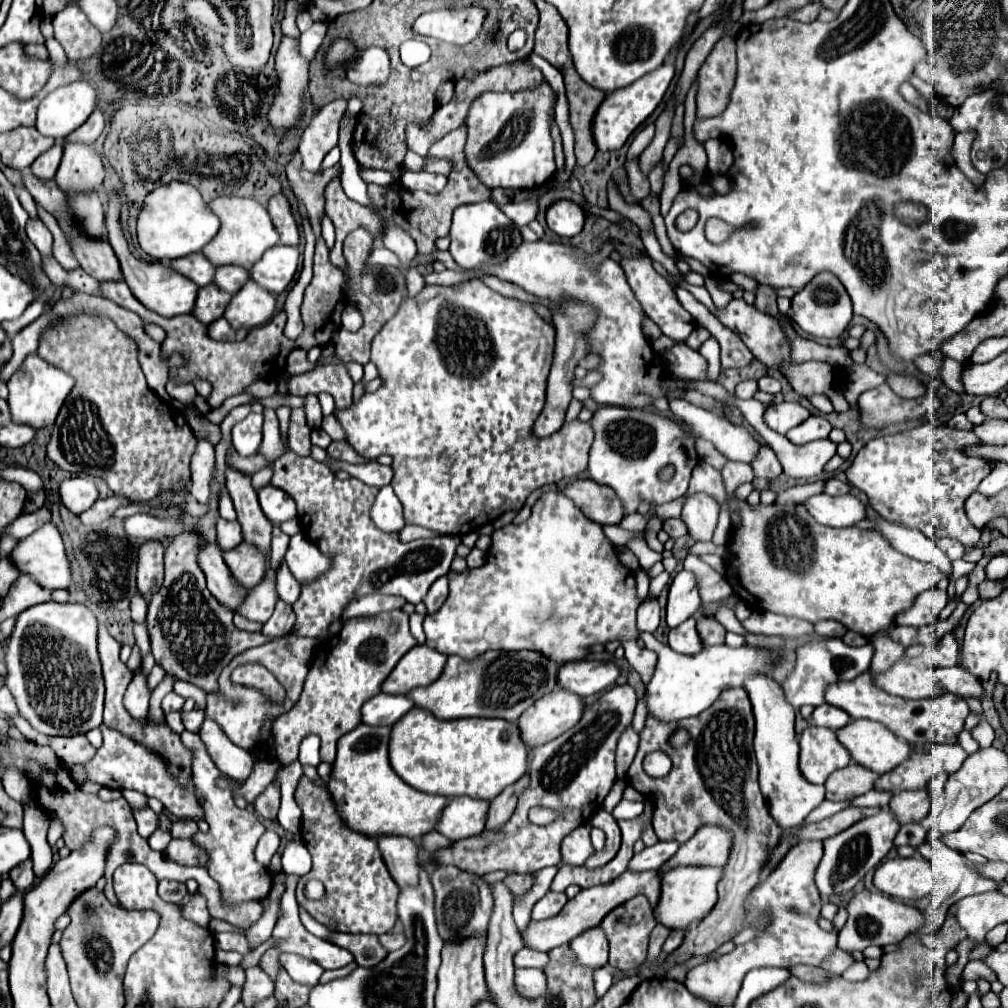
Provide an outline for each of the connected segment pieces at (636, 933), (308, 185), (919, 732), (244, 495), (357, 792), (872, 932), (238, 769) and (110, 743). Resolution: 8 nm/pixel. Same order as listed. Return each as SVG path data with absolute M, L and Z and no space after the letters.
M636 895L628 899L626 903L622 903L620 907L612 909L600 923L600 927L606 931L608 941L610 941L610 961L608 963L620 971L638 969L646 959L648 935L654 929L654 925L656 923L652 917L652 907L644 895Z
M292 159L286 165L286 175L290 181L290 187L294 191L294 195L302 201L302 205L308 211L310 223L314 227L316 237L320 237L320 213L324 213L324 199L320 199L320 191L324 191L324 187L340 173L340 165L334 165L330 169L326 169L322 175L314 175L308 171L302 171L300 167L300 159Z
M870 673L860 675L848 683L830 685L826 691L826 703L844 709L852 719L870 719L882 723L894 735L904 737L906 741L914 743L942 743L942 745L956 745L958 733L964 729L964 719L968 717L968 703L958 695L934 695L928 699L908 701L902 697L892 697L880 689L876 689L870 681Z
M226 467L226 489L234 501L238 523L242 525L244 543L250 543L262 551L266 557L266 573L264 579L274 581L276 573L270 567L270 537L272 537L272 523L266 519L266 515L260 509L258 495L250 485L250 477L234 471L232 467Z
M360 723L338 741L338 755L328 779L328 791L336 811L348 829L368 837L404 835L418 839L432 831L438 815L446 805L446 797L428 795L406 785L388 763L390 727L370 727Z
M858 891L850 903L848 903L848 921L846 925L840 929L838 933L838 947L844 951L862 951L870 945L876 947L884 947L884 945L892 945L892 943L900 943L906 935L916 933L918 929L922 929L928 923L928 915L922 913L916 907L904 905L902 901L896 901L888 895L882 895L878 891Z
M206 719L200 727L200 739L204 741L210 759L214 761L214 765L234 777L234 779L248 779L248 775L254 769L254 759L248 751L236 747L220 729L220 725L212 719Z
M100 725L104 743L98 749L96 757L86 763L86 771L88 771L88 779L104 785L104 787L112 787L112 789L134 789L140 791L148 797L156 797L158 801L164 803L164 807L178 819L204 819L204 811L202 805L196 799L196 789L192 783L192 777L188 779L186 785L178 783L178 779L168 771L168 763L162 755L152 753L150 749L146 749L144 745L136 743L134 739L106 727Z

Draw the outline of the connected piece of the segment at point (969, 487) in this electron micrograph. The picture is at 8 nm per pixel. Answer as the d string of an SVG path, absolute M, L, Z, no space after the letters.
M924 423L868 441L846 469L846 479L868 495L868 503L882 519L920 529L926 535L930 525L934 527L934 539L952 537L964 543L964 547L974 547L980 541L980 529L966 517L964 501L990 473L990 461L964 455L962 449L970 445L980 445L980 439L972 431Z

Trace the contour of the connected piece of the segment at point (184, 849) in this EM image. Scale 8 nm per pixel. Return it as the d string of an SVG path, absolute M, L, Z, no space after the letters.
M172 839L165 849L164 855L180 865L208 868L207 852L191 839Z

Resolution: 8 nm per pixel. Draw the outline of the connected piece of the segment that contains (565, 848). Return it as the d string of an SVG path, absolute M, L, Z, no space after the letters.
M584 823L582 827L574 829L564 841L562 841L562 863L566 865L582 865L592 853L592 841L590 841L590 823Z

